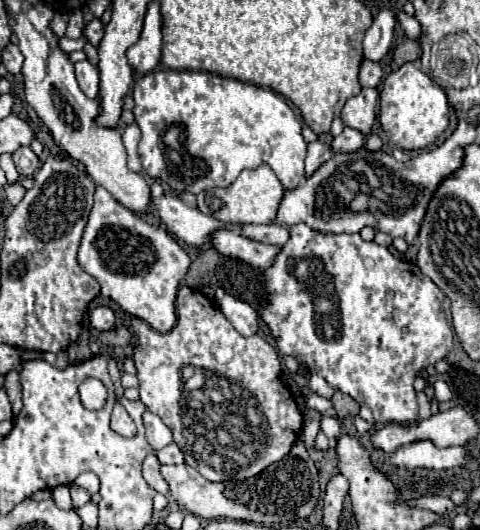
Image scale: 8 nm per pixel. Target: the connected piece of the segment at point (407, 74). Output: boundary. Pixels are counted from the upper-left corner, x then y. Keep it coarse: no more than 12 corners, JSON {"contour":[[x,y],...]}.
{"contour":[[414,62],[390,72],[380,120],[398,148],[446,130],[444,90]]}

